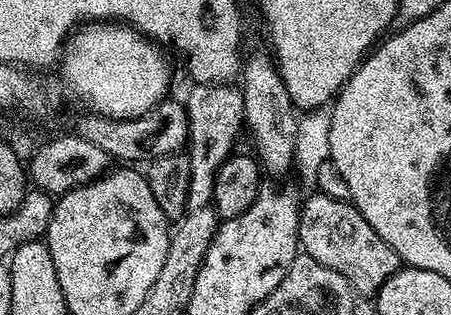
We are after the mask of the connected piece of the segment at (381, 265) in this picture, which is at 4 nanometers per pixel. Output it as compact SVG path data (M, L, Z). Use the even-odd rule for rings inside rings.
M311 193L302 200L299 208L299 245L302 254L313 257L313 261L321 261L321 265L333 269L333 273L341 273L341 277L345 277L345 281L349 281L349 285L353 285L357 293L368 297L374 296L381 285L385 285L385 281L389 281L389 277L393 277L393 273L401 267L399 255L389 244L381 241L381 237L377 237L373 225L365 221L354 203L328 195Z

